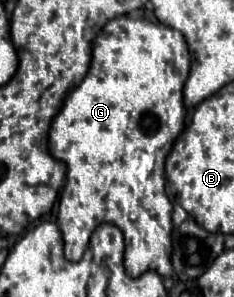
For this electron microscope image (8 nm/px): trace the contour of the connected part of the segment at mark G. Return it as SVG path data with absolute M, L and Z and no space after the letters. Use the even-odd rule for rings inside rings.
M119 17L109 21L101 33L97 35L95 43L93 43L93 61L91 61L91 69L87 73L87 77L83 79L83 83L67 97L67 101L63 103L63 109L59 111L59 115L53 119L51 123L51 131L49 131L49 151L55 159L61 159L67 163L67 183L63 187L61 193L61 201L59 201L59 229L65 241L65 259L67 261L79 261L91 233L95 231L95 227L99 223L113 223L123 231L125 242L124 251L124 268L129 277L139 277L145 271L155 269L161 277L169 277L173 281L177 281L175 277L175 269L171 269L171 233L173 233L173 205L167 199L165 193L165 175L163 175L163 165L165 165L165 157L171 151L171 145L175 143L175 139L179 137L179 133L183 133L185 129L185 117L187 117L187 109L183 103L183 85L185 79L189 75L189 65L191 65L191 55L187 49L187 41L185 37L177 31L171 29L167 25L161 23L151 23L145 19L131 19L131 17Z

